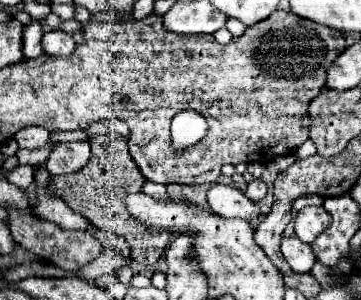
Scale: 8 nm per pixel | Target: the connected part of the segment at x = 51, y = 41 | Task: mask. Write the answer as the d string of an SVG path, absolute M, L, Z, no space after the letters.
M50 30L50 32L44 32L42 36L42 48L50 56L70 56L76 48L76 42L72 40L70 34L62 30Z

